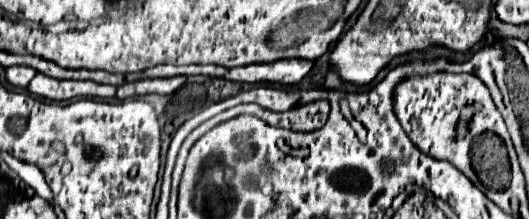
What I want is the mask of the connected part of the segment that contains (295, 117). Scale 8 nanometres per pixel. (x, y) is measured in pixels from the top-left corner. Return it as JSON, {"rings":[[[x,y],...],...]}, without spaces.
{"rings":[[[320,100],[320,102],[312,102],[312,104],[306,104],[306,106],[300,106],[300,108],[292,108],[292,110],[288,110],[288,112],[270,112],[270,110],[266,110],[266,108],[262,108],[262,106],[258,106],[258,104],[240,104],[240,106],[234,106],[234,108],[230,108],[230,110],[226,110],[226,112],[222,112],[222,114],[218,114],[218,116],[214,116],[214,118],[210,118],[208,122],[204,122],[202,126],[198,126],[186,140],[184,140],[184,144],[182,144],[182,148],[180,148],[180,154],[178,154],[178,160],[176,160],[176,166],[172,166],[172,171],[174,168],[174,174],[170,172],[170,190],[171,190],[171,181],[174,184],[178,184],[180,182],[180,178],[182,178],[182,170],[184,170],[184,164],[186,164],[186,156],[188,156],[188,150],[192,148],[192,144],[194,144],[194,140],[198,140],[202,134],[206,134],[210,128],[214,128],[214,126],[218,126],[218,124],[222,124],[222,122],[226,122],[226,120],[230,120],[230,118],[234,118],[234,116],[240,116],[240,114],[250,114],[250,116],[260,116],[260,120],[264,120],[266,124],[270,124],[270,126],[280,126],[280,128],[286,128],[286,130],[296,130],[296,132],[314,132],[314,130],[318,130],[318,128],[322,128],[324,124],[326,124],[326,120],[328,120],[328,112],[330,112],[330,106],[328,106],[328,102],[326,100]]]}

